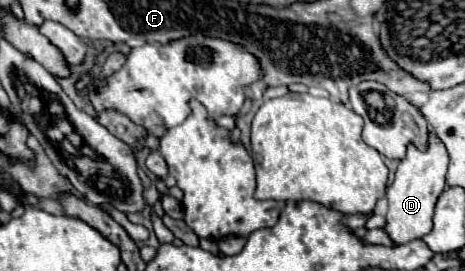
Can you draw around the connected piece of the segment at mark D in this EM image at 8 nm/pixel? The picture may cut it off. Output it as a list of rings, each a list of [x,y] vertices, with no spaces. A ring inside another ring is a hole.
[[[433,131],[429,133],[429,149],[427,151],[417,151],[417,147],[413,147],[413,145],[407,147],[407,157],[399,163],[395,181],[387,187],[389,211],[385,215],[387,223],[383,229],[395,245],[409,243],[413,239],[421,239],[423,235],[427,235],[431,231],[433,207],[445,189],[447,165],[449,165],[449,155]]]

